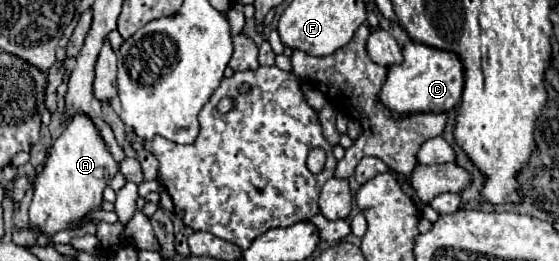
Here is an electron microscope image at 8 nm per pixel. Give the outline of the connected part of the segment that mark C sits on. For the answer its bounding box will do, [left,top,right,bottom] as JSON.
[377,42,463,120]

